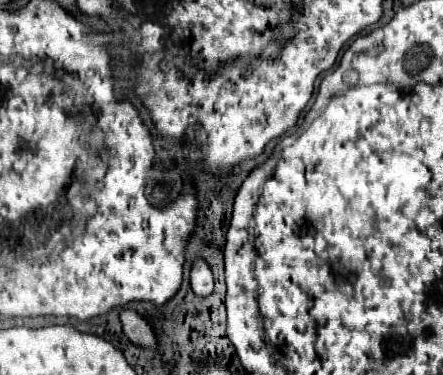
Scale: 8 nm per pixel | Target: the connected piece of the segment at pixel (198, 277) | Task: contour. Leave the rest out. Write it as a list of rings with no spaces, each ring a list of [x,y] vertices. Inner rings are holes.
[[[196,258],[190,270],[190,286],[198,296],[208,296],[214,290],[214,280],[206,260]]]

